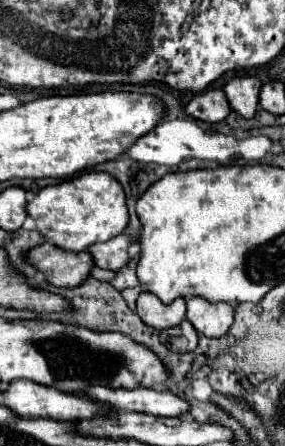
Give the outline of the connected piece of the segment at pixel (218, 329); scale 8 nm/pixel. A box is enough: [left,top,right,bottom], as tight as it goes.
[187,299,235,337]

